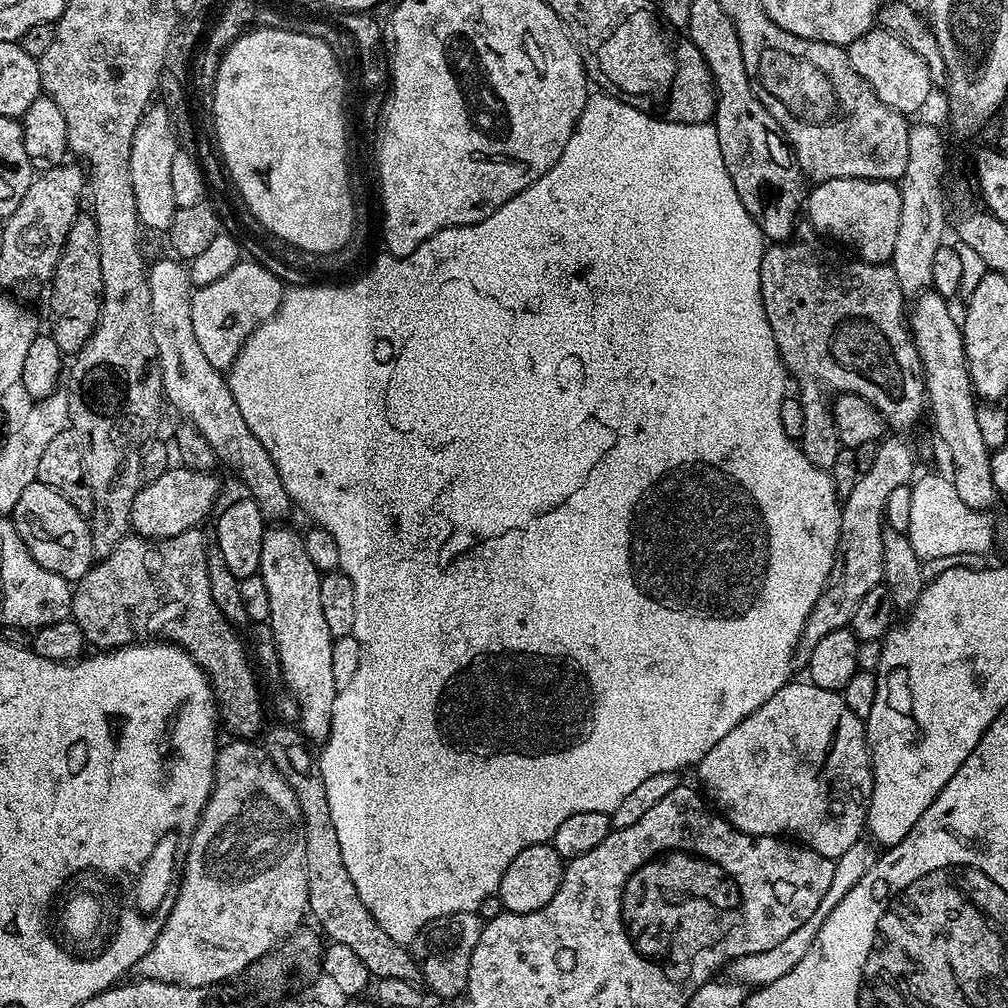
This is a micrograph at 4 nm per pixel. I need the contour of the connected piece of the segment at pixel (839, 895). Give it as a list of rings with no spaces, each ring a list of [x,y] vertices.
[[[861,838],[854,846],[850,846],[850,850],[846,850],[846,854],[842,854],[835,860],[834,882],[830,882],[830,890],[826,890],[826,898],[822,898],[822,902],[818,902],[818,910],[814,910],[814,914],[810,914],[810,918],[806,918],[806,922],[802,922],[802,926],[798,926],[798,930],[794,930],[794,934],[789,934],[784,941],[778,942],[778,946],[773,946],[771,950],[762,950],[762,954],[748,954],[742,958],[731,960],[726,965],[727,979],[731,980],[733,984],[743,984],[747,989],[755,990],[764,988],[770,982],[778,982],[778,978],[790,974],[790,970],[794,970],[794,966],[798,966],[798,962],[802,962],[802,958],[806,958],[806,950],[810,950],[822,922],[826,922],[826,918],[830,914],[830,910],[834,910],[834,906],[838,906],[838,902],[842,902],[842,898],[846,898],[846,894],[850,890],[854,890],[854,886],[858,886],[862,877],[876,865],[878,852],[875,850],[877,851],[864,838]]]

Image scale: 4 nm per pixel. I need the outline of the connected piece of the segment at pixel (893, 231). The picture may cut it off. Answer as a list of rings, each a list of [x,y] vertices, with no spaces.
[[[834,178],[821,180],[813,188],[816,189],[813,192],[811,189],[806,196],[806,216],[808,212],[807,223],[817,233],[837,236],[840,240],[856,240],[859,259],[871,264],[891,261],[902,210],[900,189],[893,181]]]

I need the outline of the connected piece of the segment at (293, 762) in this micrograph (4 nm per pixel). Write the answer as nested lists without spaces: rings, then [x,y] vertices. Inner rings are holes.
[[[288,722],[281,723],[263,733],[262,747],[274,766],[278,766],[282,778],[290,782],[290,790],[294,790],[304,815],[306,886],[311,919],[313,916],[320,923],[319,931],[325,937],[328,935],[331,943],[354,950],[354,954],[358,954],[358,959],[366,965],[369,977],[415,981],[418,973],[411,951],[405,945],[394,942],[394,938],[390,938],[390,934],[386,934],[386,930],[374,922],[374,914],[366,910],[366,902],[358,898],[358,890],[354,882],[350,882],[350,874],[346,874],[346,862],[342,862],[342,846],[338,846],[338,833],[330,818],[330,802],[326,798],[326,782],[322,782],[317,753],[308,749],[309,741],[299,727]]]

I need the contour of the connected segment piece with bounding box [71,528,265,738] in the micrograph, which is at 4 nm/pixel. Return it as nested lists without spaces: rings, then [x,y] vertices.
[[[191,528],[165,540],[149,540],[146,536],[135,534],[125,536],[105,560],[96,560],[92,569],[82,579],[75,581],[71,619],[84,632],[85,641],[91,647],[93,644],[96,650],[122,648],[160,637],[179,644],[207,674],[212,691],[216,694],[219,723],[223,727],[225,724],[233,737],[252,738],[256,731],[259,733],[265,727],[264,704],[260,701],[256,672],[244,657],[243,642],[236,637],[237,629],[224,617],[222,610],[214,606],[214,598],[210,598],[210,574],[206,574],[208,544],[202,533],[200,528]]]

